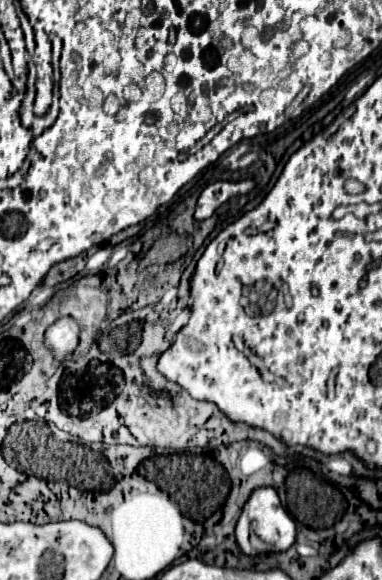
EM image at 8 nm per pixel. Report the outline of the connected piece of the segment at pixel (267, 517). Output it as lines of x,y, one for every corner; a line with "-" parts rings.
262,486
252,490
236,524
236,542
240,550
250,556
262,552
284,552
294,544
294,540
296,540
296,524
290,518
290,514
284,510
276,490
272,486

